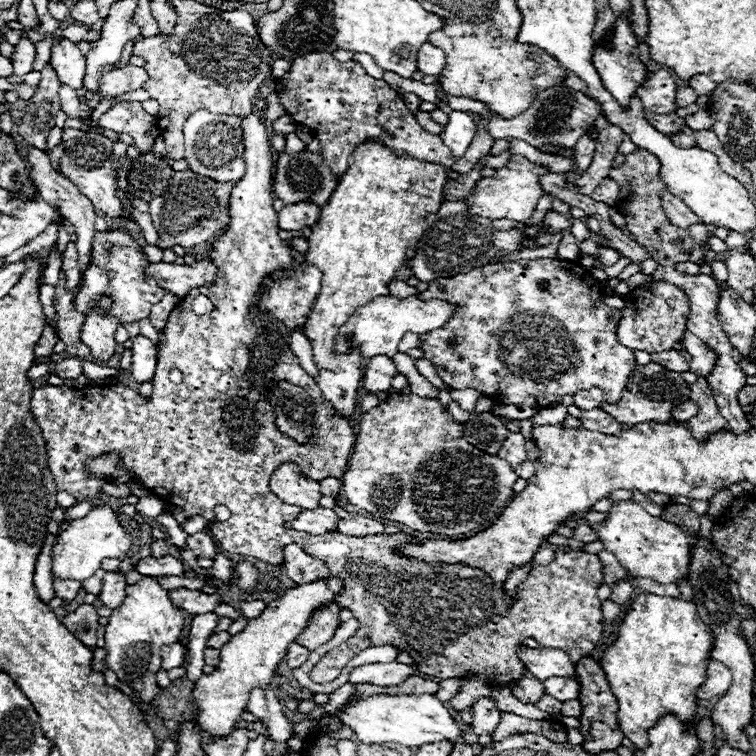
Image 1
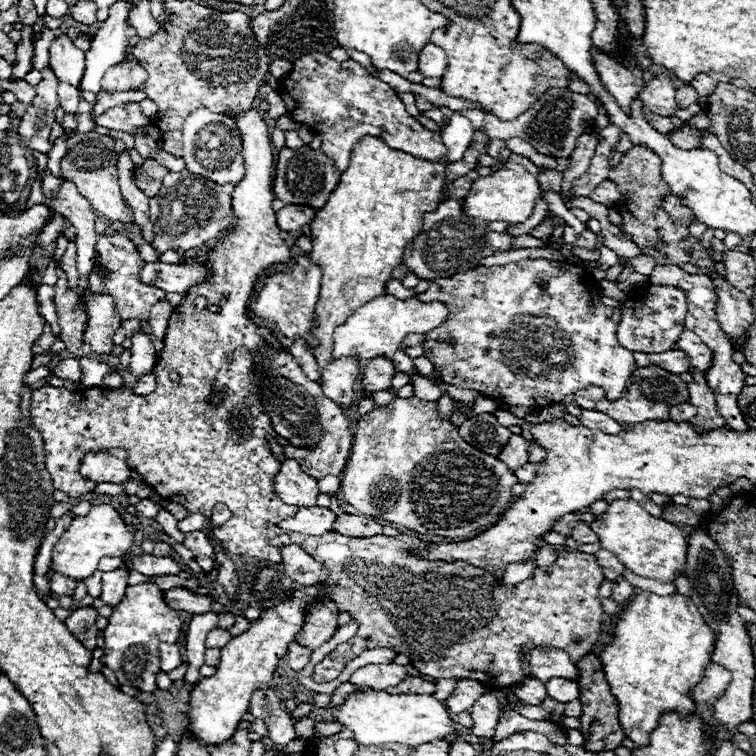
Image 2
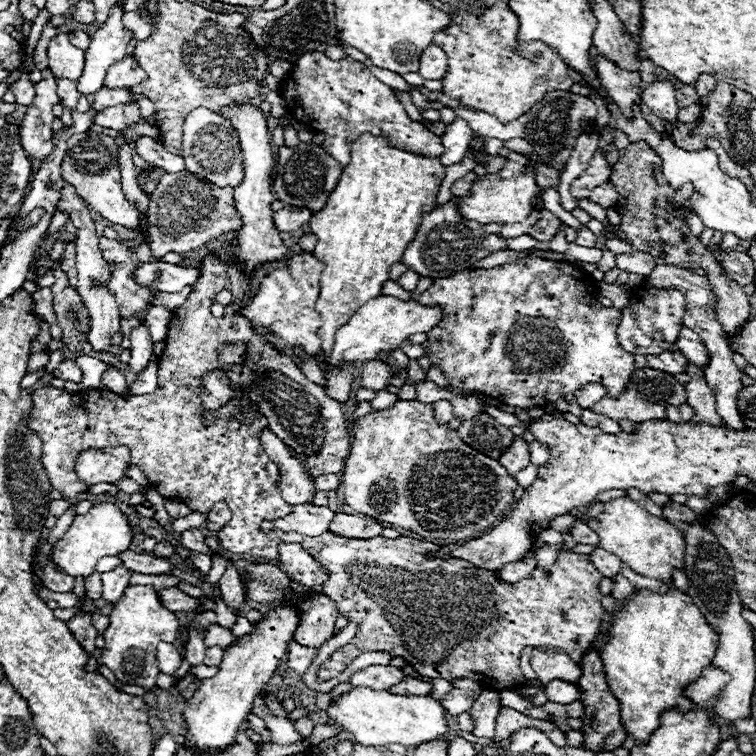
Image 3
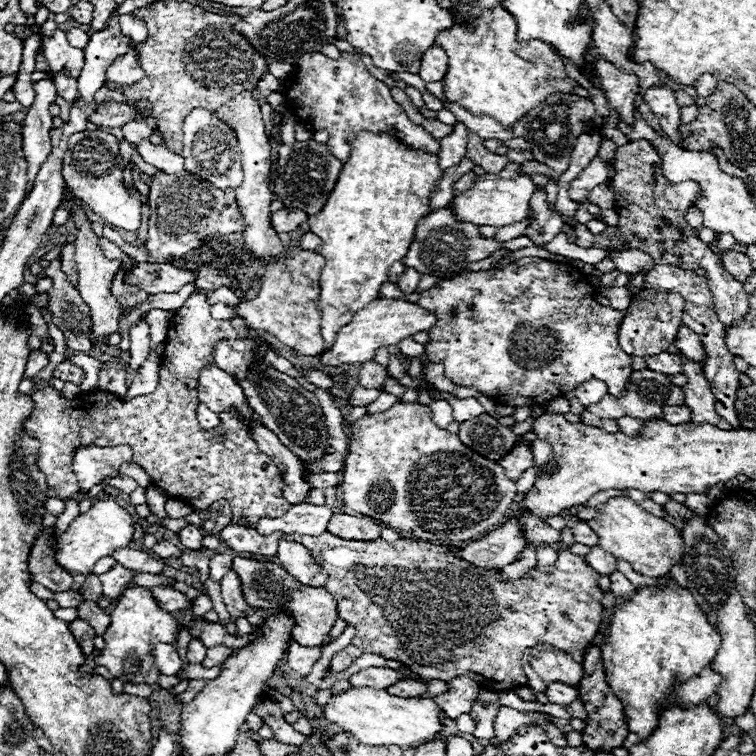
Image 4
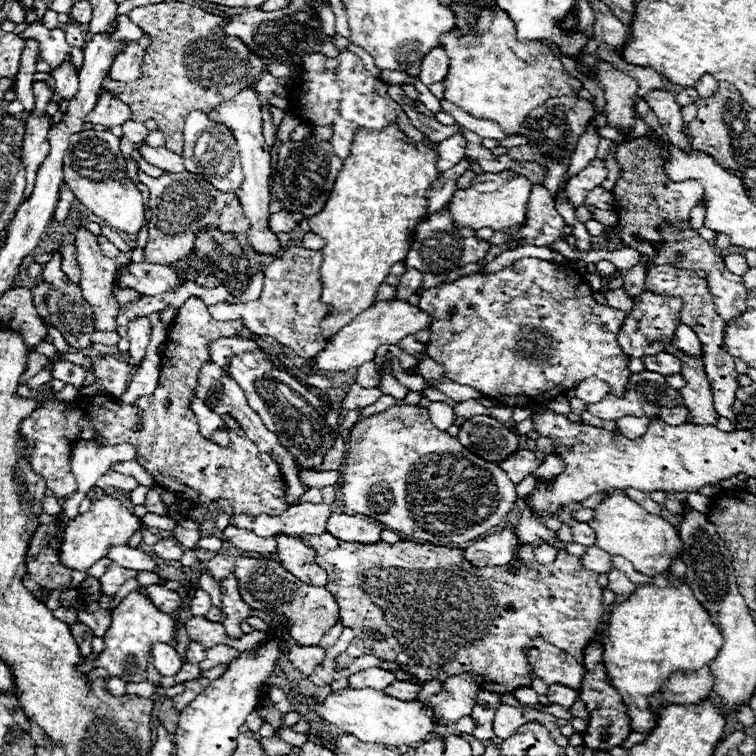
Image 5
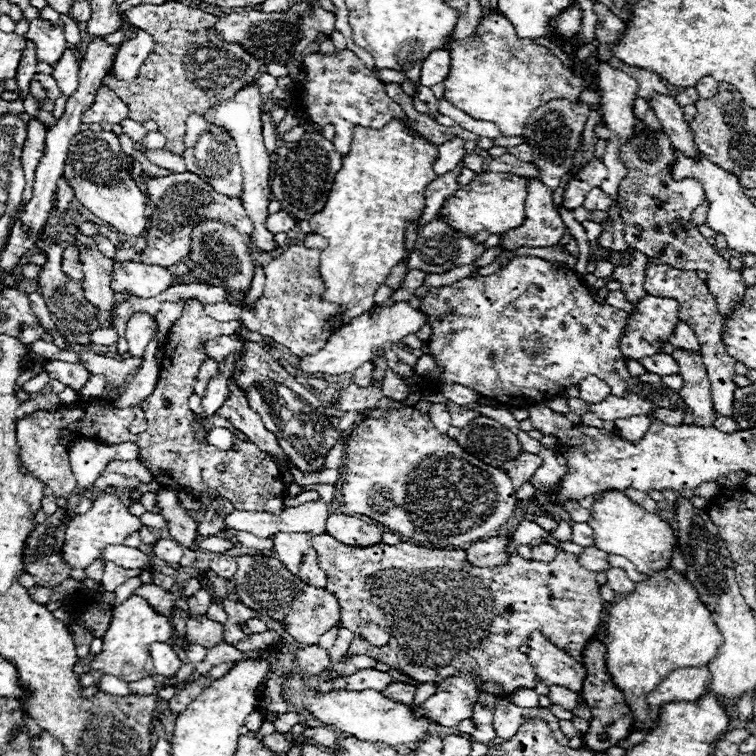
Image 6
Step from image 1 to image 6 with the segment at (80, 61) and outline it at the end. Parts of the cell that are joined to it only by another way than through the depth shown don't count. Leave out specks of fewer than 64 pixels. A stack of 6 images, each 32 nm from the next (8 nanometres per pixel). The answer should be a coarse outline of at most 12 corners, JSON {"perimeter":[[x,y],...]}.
{"perimeter":[[42,18],[24,38],[36,42],[38,60],[50,66],[66,52],[64,30]]}

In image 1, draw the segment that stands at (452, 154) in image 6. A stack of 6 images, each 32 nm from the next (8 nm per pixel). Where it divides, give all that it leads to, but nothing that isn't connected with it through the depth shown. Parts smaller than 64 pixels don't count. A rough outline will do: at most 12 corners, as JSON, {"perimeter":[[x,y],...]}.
{"perimeter":[[452,110],[442,140],[456,158],[464,156],[478,126],[470,112]]}

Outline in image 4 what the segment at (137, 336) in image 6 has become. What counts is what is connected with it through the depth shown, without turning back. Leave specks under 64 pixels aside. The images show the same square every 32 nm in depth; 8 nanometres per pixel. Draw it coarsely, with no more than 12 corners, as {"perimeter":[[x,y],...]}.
{"perimeter":[[144,318],[130,328],[128,366],[140,370],[150,352]]}

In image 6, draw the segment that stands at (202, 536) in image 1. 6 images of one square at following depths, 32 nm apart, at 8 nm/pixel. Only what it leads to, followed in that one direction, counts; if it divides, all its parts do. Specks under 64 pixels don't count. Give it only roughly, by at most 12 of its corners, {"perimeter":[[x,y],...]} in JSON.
{"perimeter":[[158,492],[162,516],[170,522],[172,538],[192,546],[198,524],[180,506],[178,492]]}

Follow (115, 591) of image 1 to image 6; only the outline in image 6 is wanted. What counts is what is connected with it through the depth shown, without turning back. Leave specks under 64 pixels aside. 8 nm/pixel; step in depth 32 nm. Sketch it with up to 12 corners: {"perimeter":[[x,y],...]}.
{"perimeter":[[106,564],[102,588],[114,592],[128,578],[142,570],[126,570]]}

